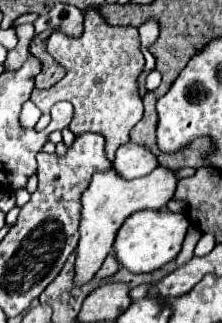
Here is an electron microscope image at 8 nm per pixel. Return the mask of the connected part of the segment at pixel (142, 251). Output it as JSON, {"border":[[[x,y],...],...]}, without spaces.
{"border":[[[142,210],[126,218],[114,240],[114,256],[120,266],[130,272],[154,272],[160,266],[174,260],[180,252],[182,240],[186,236],[190,222],[184,214],[174,214],[168,210]]]}

